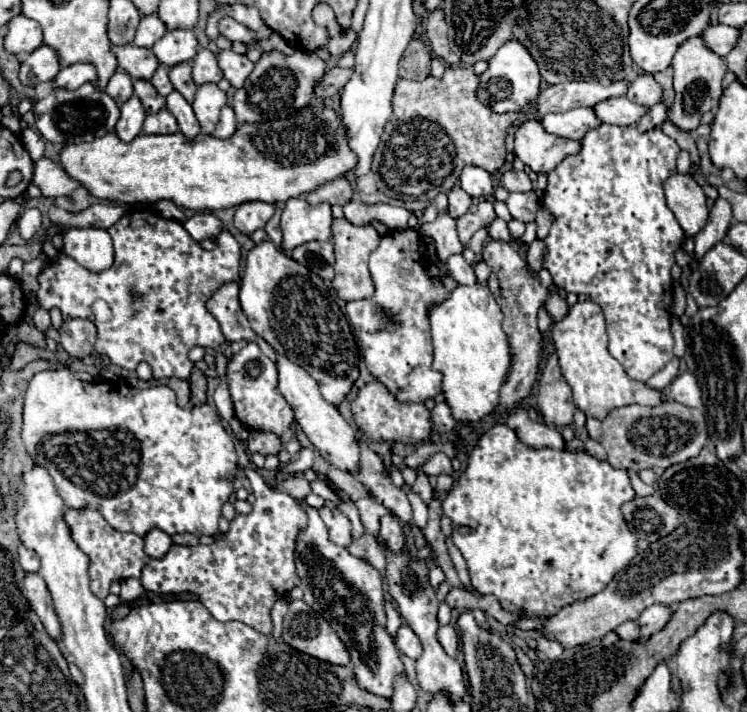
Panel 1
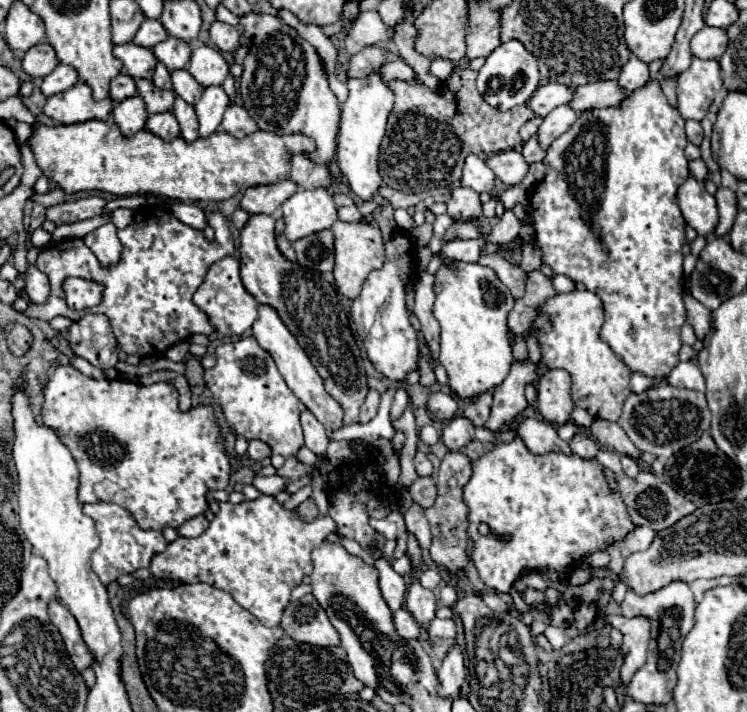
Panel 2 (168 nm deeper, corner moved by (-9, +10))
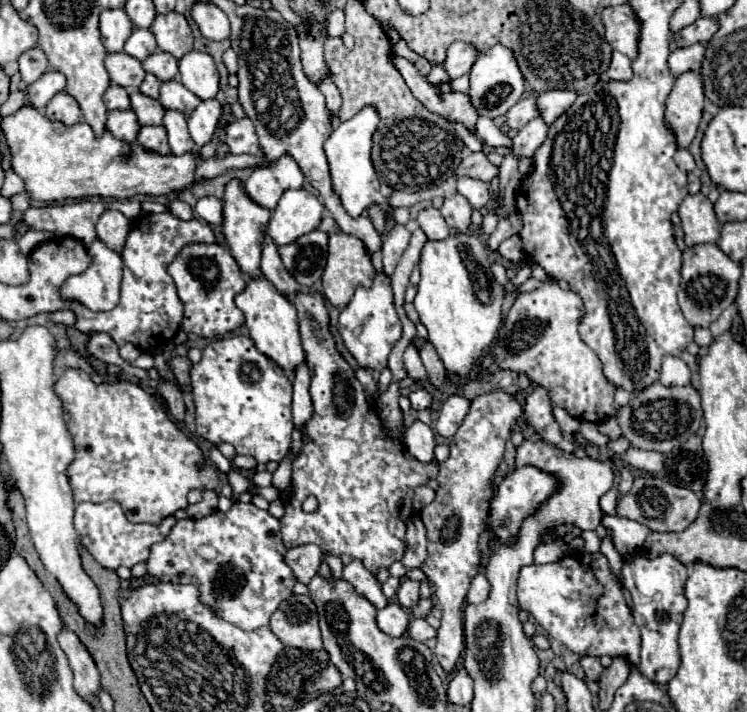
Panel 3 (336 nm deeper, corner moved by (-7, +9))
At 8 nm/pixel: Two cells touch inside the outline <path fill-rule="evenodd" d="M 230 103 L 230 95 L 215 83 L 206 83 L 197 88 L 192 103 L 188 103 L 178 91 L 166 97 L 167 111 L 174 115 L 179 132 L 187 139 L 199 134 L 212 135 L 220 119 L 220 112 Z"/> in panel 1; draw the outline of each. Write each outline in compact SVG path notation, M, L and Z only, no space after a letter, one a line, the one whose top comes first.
M206 83L197 88L192 101L193 111L200 126L200 134L212 135L220 119L220 112L230 103L230 95L215 83Z
M172 91L166 97L167 111L174 115L179 126L179 132L187 139L193 139L200 134L200 126L193 111L192 103L188 103L178 91Z

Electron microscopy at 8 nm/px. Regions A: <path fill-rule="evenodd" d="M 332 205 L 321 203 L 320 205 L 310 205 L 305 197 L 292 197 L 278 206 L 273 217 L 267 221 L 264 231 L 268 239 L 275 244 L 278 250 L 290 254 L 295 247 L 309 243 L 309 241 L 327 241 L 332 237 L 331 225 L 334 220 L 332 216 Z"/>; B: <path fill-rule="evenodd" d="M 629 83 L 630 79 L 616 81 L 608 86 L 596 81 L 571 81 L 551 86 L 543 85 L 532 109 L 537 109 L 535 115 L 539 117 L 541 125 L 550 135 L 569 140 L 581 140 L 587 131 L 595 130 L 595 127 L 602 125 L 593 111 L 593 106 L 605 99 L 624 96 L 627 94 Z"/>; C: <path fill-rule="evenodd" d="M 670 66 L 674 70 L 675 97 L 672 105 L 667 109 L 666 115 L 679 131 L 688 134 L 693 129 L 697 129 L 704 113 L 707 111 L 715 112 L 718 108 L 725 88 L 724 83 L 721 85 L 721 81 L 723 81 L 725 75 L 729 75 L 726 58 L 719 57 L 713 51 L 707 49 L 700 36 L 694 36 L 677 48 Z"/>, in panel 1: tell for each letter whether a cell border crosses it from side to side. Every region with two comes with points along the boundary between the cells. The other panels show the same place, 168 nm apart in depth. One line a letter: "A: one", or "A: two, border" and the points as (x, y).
A: two, border (282, 207), (279, 215), (282, 249)
B: two, border (592, 108), (590, 106), (579, 106), (562, 112), (546, 112), (539, 117)
C: one

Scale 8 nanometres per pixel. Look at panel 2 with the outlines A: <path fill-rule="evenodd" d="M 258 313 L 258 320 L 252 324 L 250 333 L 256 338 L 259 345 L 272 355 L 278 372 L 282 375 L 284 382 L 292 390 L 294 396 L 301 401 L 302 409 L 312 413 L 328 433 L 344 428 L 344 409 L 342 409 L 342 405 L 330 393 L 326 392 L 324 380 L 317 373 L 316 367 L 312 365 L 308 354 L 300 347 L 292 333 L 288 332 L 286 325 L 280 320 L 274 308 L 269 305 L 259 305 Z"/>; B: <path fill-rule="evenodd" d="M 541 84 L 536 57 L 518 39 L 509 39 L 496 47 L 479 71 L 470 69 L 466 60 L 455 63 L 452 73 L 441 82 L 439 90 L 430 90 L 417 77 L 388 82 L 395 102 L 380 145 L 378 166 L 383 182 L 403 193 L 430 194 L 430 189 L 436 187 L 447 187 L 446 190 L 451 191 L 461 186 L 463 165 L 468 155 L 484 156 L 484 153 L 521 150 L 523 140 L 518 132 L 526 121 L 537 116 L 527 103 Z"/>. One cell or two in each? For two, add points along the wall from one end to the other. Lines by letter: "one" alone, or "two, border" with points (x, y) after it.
A: one
B: two, border (477, 71), (476, 88), (491, 106), (507, 110), (526, 104)

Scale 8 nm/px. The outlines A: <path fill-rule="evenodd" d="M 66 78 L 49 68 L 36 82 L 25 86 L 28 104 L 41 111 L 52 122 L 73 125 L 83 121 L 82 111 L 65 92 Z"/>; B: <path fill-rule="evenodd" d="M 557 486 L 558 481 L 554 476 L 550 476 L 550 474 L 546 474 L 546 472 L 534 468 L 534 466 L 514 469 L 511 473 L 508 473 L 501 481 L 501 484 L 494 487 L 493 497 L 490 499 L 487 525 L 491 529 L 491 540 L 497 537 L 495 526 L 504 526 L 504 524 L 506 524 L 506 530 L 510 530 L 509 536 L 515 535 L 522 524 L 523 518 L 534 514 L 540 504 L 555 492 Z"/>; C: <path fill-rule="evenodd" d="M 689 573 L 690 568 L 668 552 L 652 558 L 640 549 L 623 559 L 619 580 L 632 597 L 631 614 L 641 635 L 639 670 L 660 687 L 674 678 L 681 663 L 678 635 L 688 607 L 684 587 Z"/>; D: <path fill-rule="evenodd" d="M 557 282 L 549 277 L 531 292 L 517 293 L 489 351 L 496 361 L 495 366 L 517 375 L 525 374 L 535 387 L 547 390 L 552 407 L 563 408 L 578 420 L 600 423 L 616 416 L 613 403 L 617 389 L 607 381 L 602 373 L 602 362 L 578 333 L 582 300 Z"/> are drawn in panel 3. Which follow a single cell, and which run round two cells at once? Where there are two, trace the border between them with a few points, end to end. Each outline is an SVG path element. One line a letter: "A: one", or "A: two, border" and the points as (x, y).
A: two, border (64, 91), (59, 91), (45, 105), (42, 111)
B: one
C: one
D: one

